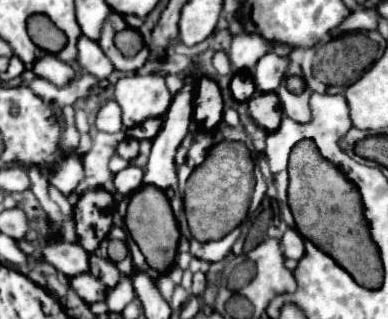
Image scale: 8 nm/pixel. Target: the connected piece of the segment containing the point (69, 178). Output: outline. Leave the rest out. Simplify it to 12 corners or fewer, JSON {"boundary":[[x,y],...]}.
{"boundary":[[65,155],[43,173],[65,197],[83,179],[83,157]]}

